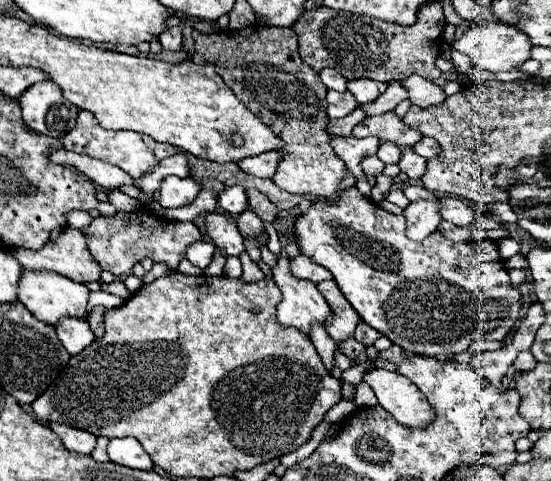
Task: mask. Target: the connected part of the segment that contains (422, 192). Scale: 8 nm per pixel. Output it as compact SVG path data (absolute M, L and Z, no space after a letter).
M409 184L409 186L405 186L403 188L403 194L413 202L413 200L419 200L419 198L433 198L433 194L427 190L427 188L423 188L421 184Z

